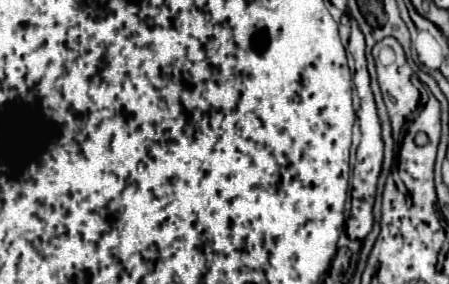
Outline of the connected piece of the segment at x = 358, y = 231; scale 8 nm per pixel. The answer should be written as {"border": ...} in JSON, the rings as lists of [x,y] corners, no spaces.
{"border":[[[352,25],[352,35],[350,35],[350,53],[354,57],[354,65],[356,65],[356,73],[354,73],[354,85],[360,97],[360,111],[358,111],[358,119],[360,119],[360,129],[362,129],[362,139],[356,151],[356,165],[352,171],[352,191],[350,198],[352,200],[352,211],[350,217],[346,221],[346,233],[348,237],[358,237],[364,239],[374,225],[372,219],[372,207],[374,207],[374,197],[376,197],[376,183],[378,183],[378,175],[382,169],[382,157],[384,157],[384,141],[382,141],[382,129],[380,129],[380,119],[376,113],[376,103],[374,103],[374,95],[370,89],[370,75],[366,69],[366,57],[364,57],[364,37],[362,31],[358,29],[358,25]]]}

